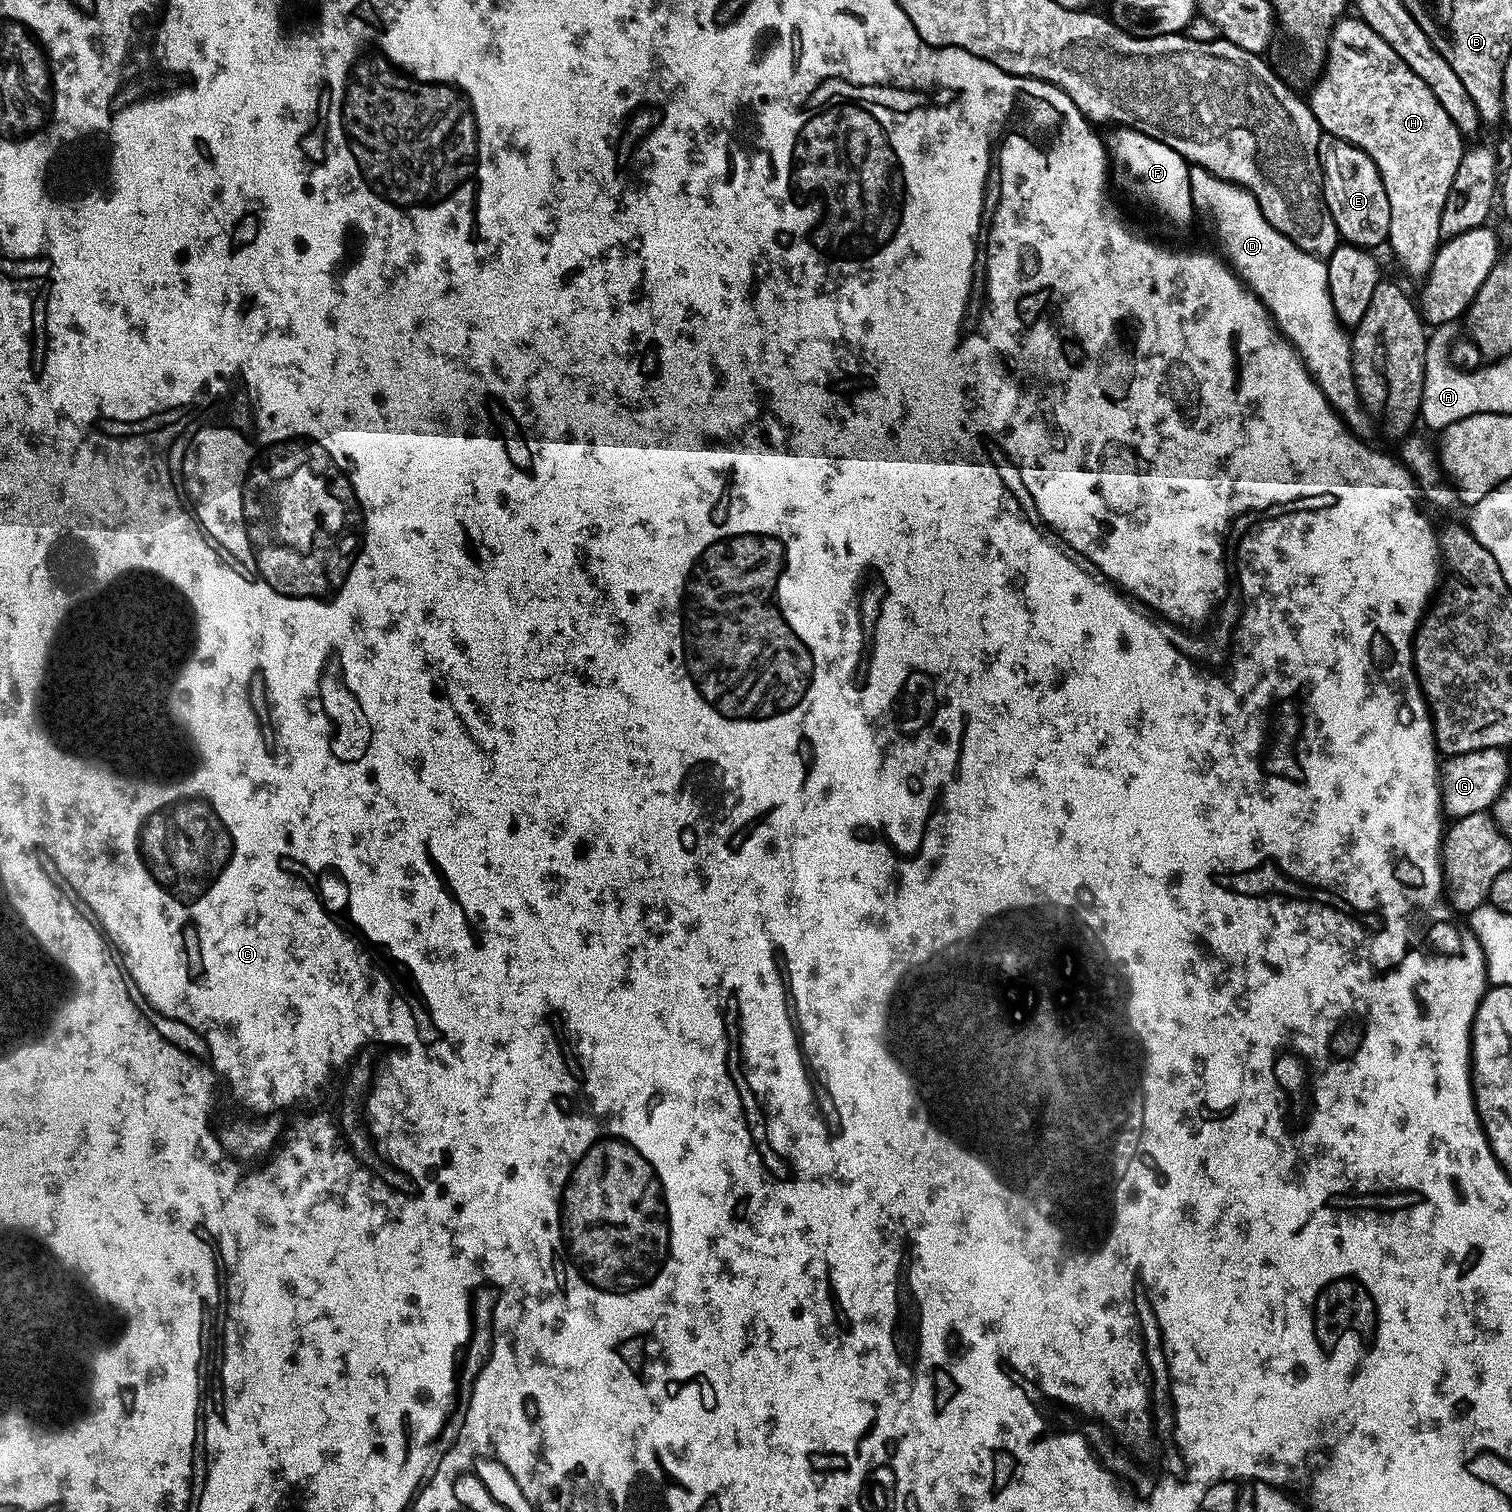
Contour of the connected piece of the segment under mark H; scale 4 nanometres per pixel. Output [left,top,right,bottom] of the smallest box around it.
[1310,18,1466,277]

